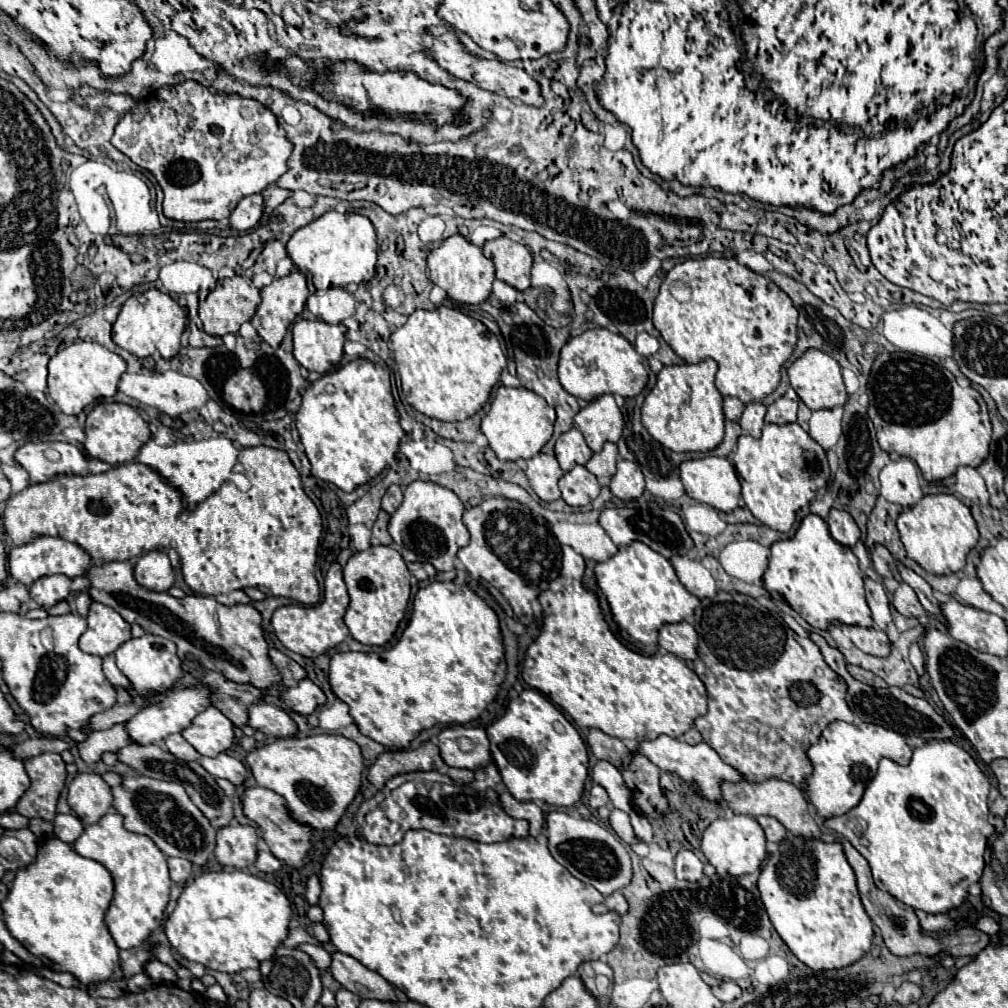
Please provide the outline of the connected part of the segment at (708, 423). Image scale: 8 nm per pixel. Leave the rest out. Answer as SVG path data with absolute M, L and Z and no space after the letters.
M707 358L699 364L679 364L679 366L663 366L657 374L657 382L651 394L645 396L641 406L641 422L647 432L665 448L673 452L709 452L723 440L723 398L715 388L715 372L717 362Z

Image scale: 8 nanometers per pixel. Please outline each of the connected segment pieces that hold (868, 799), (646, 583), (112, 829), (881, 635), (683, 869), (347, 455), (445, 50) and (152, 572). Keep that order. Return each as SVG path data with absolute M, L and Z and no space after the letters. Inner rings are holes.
M931 740L921 748L913 750L913 758L907 766L899 766L893 760L883 758L879 762L879 770L875 778L865 788L861 802L851 808L843 816L825 818L823 828L843 834L857 852L869 862L873 872L873 882L883 892L891 894L895 900L905 906L939 914L949 908L957 908L967 896L967 888L973 882L979 882L985 860L985 848L989 836L995 828L989 824L989 780L977 766L977 762L957 744ZM847 818L863 818L867 822L867 830L863 836L857 836L853 830L845 826Z
M633 542L631 546L621 548L619 554L607 562L597 564L595 576L599 588L607 596L615 622L633 640L649 646L651 652L657 650L658 631L663 624L681 622L699 606L699 600L679 582L673 564L643 542Z
M105 814L97 824L85 828L75 840L73 850L85 858L103 864L115 882L115 896L107 910L105 922L119 948L133 948L143 944L153 930L163 924L163 914L169 904L171 878L167 872L167 858L149 836L133 834L123 828L121 814Z
M841 626L843 634L851 638L851 642L877 658L885 658L891 652L891 642L887 638L887 634L883 630L875 630L875 628L859 628L859 626Z
M681 850L677 854L675 870L687 882L699 882L703 878L703 864L691 850Z
M357 358L345 366L321 376L303 392L303 404L295 414L295 424L301 436L301 444L311 462L311 474L325 482L335 484L345 492L353 492L357 486L375 478L389 460L395 458L399 442L403 438L403 428L395 410L395 400L391 394L389 372L375 366L371 360Z
M449 30L445 32L443 36L439 38L433 38L431 46L425 48L427 54L431 58L437 60L437 64L447 70L449 74L453 74L455 78L461 78L461 80L469 80L485 90L491 90L491 92L497 92L501 96L507 96L507 98L515 98L515 100L521 100L523 104L527 106L535 106L535 108L541 108L543 106L543 94L539 90L539 82L535 82L535 78L531 78L525 70L521 68L513 68L513 66L507 66L499 60L481 60L481 58L475 58L471 54L467 54L461 46L461 42L457 40L457 36Z
M157 550L143 554L135 566L135 580L147 590L167 592L175 582L175 572L167 554Z

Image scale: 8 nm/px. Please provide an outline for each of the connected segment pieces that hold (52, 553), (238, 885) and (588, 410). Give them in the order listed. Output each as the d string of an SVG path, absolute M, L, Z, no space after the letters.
M41 536L29 544L15 546L9 552L9 574L25 586L31 586L37 578L49 574L65 574L69 580L75 580L79 576L85 576L89 568L91 568L91 556L79 544L67 542L63 538Z
M205 872L185 886L175 910L167 916L163 928L169 944L189 962L199 962L207 970L235 974L247 968L259 968L261 960L273 956L275 948L287 938L291 906L287 896L271 882L249 872Z
M611 394L591 400L573 420L593 452L599 452L605 442L617 442L623 432L623 416Z

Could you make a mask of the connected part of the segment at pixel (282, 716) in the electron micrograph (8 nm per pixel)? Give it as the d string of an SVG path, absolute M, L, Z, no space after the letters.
M263 702L249 710L249 724L269 738L291 738L297 734L297 724L285 710Z

